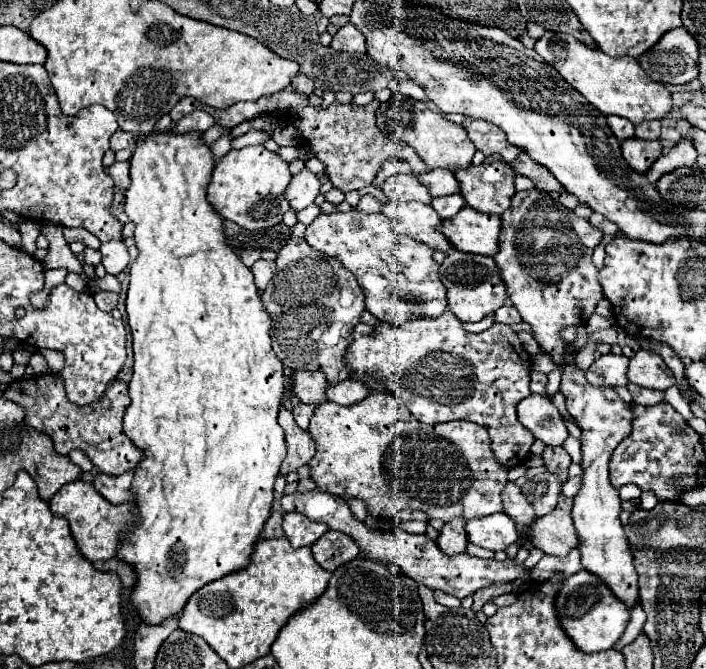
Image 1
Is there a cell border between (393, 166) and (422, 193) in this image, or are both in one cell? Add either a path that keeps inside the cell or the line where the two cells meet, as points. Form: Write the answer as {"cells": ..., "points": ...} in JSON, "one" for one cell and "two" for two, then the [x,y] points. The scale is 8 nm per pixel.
{"cells":"two","points":[[382,188],[382,184],[385,184],[385,181],[389,179],[389,177],[394,177],[398,174],[411,173]]}

